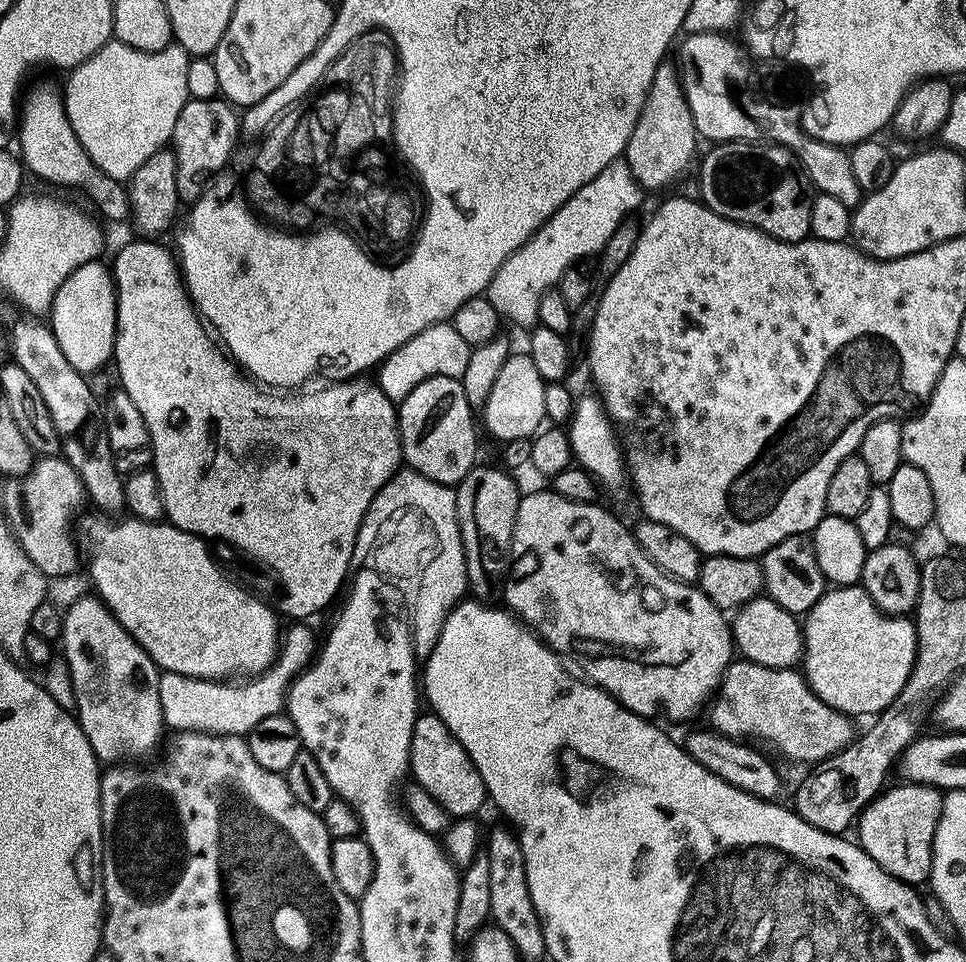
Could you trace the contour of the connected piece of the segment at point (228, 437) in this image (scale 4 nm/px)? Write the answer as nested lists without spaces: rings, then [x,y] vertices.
[[[136,238],[133,244],[126,245],[117,254],[116,261],[111,261],[110,267],[112,270],[112,278],[116,282],[116,347],[114,349],[114,365],[116,364],[116,372],[120,375],[120,382],[118,384],[126,394],[130,394],[130,402],[134,402],[134,406],[138,406],[138,411],[140,411],[142,418],[146,422],[146,430],[150,430],[150,442],[152,443],[151,467],[154,469],[158,482],[162,486],[164,515],[167,523],[173,524],[175,528],[181,528],[183,532],[190,532],[193,536],[207,538],[209,541],[225,540],[226,543],[233,544],[238,551],[245,552],[248,556],[253,556],[258,563],[265,564],[268,568],[273,568],[280,575],[281,582],[284,583],[285,594],[292,599],[292,605],[288,608],[289,614],[296,616],[292,618],[308,618],[304,616],[312,616],[315,612],[322,611],[336,595],[336,599],[341,595],[342,589],[349,579],[348,568],[351,569],[353,567],[352,555],[354,554],[354,542],[358,538],[358,530],[362,526],[362,518],[366,514],[370,502],[374,502],[374,498],[382,490],[382,486],[386,486],[386,482],[390,482],[390,478],[401,471],[402,453],[400,451],[400,421],[398,419],[397,405],[390,398],[386,398],[386,394],[381,390],[379,383],[375,379],[364,380],[368,378],[349,378],[347,380],[329,383],[329,388],[316,388],[313,392],[301,391],[299,394],[277,394],[275,391],[265,390],[255,380],[249,378],[241,371],[236,361],[229,357],[228,353],[214,339],[213,333],[202,323],[200,313],[197,312],[195,306],[192,304],[192,299],[188,296],[188,290],[184,286],[184,281],[180,274],[180,266],[173,249],[171,247],[163,248],[162,245],[156,243],[160,242],[152,238]]]

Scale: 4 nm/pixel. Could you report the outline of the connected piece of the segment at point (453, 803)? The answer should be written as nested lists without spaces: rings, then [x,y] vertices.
[[[435,714],[417,715],[414,722],[414,734],[410,738],[410,776],[415,783],[430,794],[445,810],[448,811],[449,817],[452,818],[472,818],[477,814],[476,811],[486,804],[486,789],[484,780],[478,774],[470,754],[454,738],[454,734]]]

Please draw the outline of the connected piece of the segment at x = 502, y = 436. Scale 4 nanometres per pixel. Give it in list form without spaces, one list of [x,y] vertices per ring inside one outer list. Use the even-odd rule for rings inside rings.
[[[528,354],[509,355],[506,366],[498,373],[494,386],[490,390],[490,398],[482,406],[482,428],[489,432],[497,442],[514,438],[531,438],[541,431],[545,423],[546,410],[544,387],[546,383]]]

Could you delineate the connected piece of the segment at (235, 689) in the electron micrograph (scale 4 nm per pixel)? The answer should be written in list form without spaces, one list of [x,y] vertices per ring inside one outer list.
[[[296,622],[292,629],[283,633],[280,641],[280,646],[276,654],[276,660],[270,665],[264,672],[261,672],[259,676],[255,678],[245,679],[243,682],[221,682],[218,680],[199,680],[193,676],[183,676],[182,674],[174,674],[173,672],[164,672],[160,678],[160,685],[158,686],[158,698],[162,702],[162,714],[164,715],[165,725],[169,729],[176,732],[208,732],[211,736],[243,736],[247,737],[248,733],[254,730],[254,726],[258,726],[258,722],[262,722],[262,718],[270,718],[271,716],[281,715],[282,709],[286,704],[286,697],[288,695],[288,687],[296,679],[297,675],[304,671],[305,667],[312,663],[317,651],[318,651],[318,636],[315,636],[310,629],[307,628],[307,623]]]

